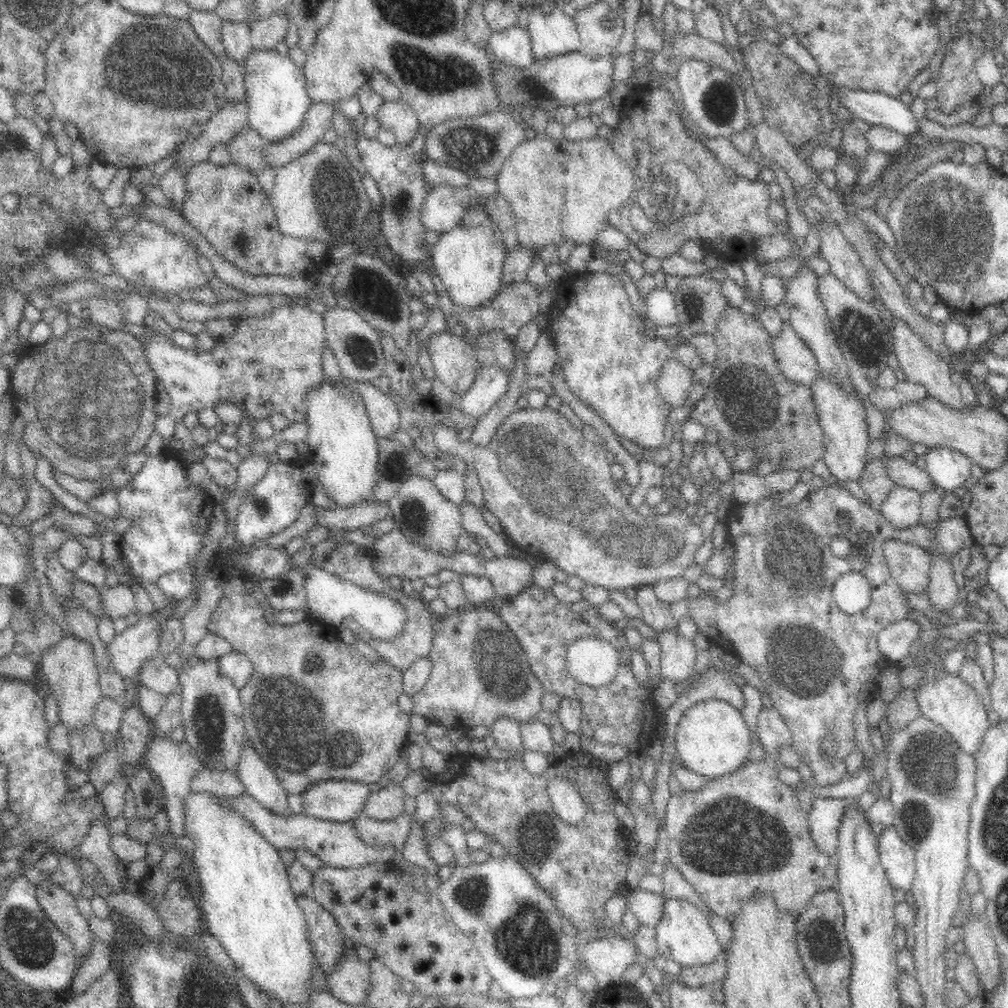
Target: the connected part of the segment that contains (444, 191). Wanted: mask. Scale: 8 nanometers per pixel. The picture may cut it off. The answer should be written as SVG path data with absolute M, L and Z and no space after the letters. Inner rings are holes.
M439 186L428 189L426 198L420 206L420 223L425 231L441 234L452 231L461 222L466 206L470 208L481 199L472 186Z

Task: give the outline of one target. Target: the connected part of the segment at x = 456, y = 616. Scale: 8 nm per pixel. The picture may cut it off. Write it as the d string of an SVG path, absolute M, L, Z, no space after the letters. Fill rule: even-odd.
M468 606L455 613L448 613L434 620L433 629L433 645L427 656L433 664L432 672L427 685L413 696L413 714L426 718L428 724L464 731L470 727L490 728L503 717L523 723L531 721L541 712L542 685L534 678L516 635L492 606Z

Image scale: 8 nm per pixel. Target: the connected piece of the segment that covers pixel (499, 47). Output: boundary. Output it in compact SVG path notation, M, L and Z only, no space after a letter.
M524 25L512 26L504 31L491 32L487 50L492 59L510 66L526 68L534 61L532 37Z

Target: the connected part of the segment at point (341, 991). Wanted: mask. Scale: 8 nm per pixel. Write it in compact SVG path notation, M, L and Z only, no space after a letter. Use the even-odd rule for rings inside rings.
M348 947L327 975L328 988L338 1000L349 1005L362 1005L370 978L369 962L360 960L355 948Z

